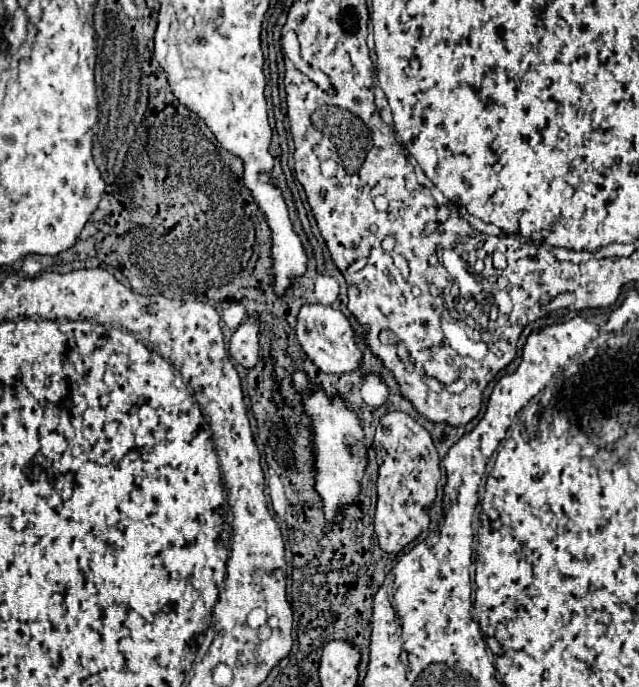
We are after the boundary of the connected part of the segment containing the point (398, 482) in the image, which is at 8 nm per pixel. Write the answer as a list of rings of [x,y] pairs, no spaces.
[[[388,412],[380,420],[376,428],[376,444],[384,448],[386,456],[380,464],[380,476],[378,476],[378,504],[376,504],[374,531],[382,550],[400,552],[430,524],[428,508],[430,508],[430,498],[434,504],[438,492],[440,458],[428,430],[420,426],[406,412]]]

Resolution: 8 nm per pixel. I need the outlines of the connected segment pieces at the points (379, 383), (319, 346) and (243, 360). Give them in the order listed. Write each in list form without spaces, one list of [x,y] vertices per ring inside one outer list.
[[[364,374],[364,384],[362,384],[360,392],[368,406],[382,406],[390,394],[390,390],[380,374]]]
[[[306,304],[302,306],[298,314],[298,324],[296,324],[296,336],[300,340],[302,350],[306,356],[326,374],[342,374],[342,372],[352,372],[360,370],[362,364],[362,352],[356,344],[354,330],[350,326],[350,320],[336,308],[324,306],[324,304]]]
[[[258,318],[244,322],[230,338],[230,356],[244,368],[254,368],[258,362]]]

